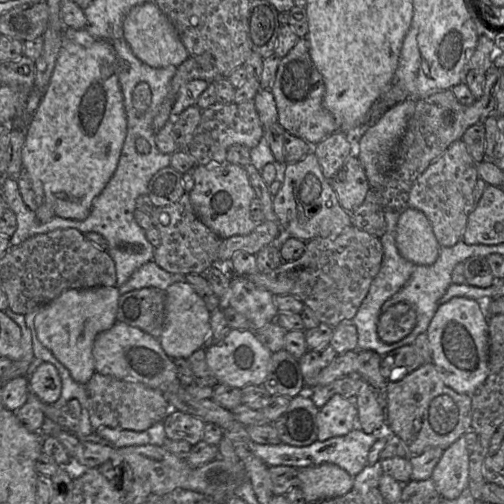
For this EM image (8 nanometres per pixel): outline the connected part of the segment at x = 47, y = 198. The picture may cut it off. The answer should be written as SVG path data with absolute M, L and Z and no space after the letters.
M62 34L49 84L24 134L22 166L29 175L35 194L43 197L43 202L52 207L55 216L85 220L90 214L94 198L113 176L127 134L127 116L118 79L117 60L110 43L96 40L90 45L81 45Z

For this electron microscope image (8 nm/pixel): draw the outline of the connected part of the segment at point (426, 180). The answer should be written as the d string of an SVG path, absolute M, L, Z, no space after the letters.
M462 139L456 140L418 176L413 183L408 197L408 207L422 211L430 221L435 237L440 246L451 247L462 240L468 217L475 209L474 189L479 179L477 163L468 152Z

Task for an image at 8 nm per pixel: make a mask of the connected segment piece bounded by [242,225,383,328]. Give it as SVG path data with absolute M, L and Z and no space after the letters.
M350 225L335 237L307 241L303 254L296 260L283 261L268 273L256 272L242 277L273 295L296 296L313 311L320 323L334 328L343 320L353 319L380 270L382 259L380 238Z

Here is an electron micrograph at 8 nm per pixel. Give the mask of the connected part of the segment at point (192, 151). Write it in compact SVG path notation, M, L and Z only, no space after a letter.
M253 100L243 103L215 103L202 110L200 123L185 151L195 159L196 165L217 165L226 162L226 154L230 146L244 145L252 149L258 145L262 137L263 125Z

